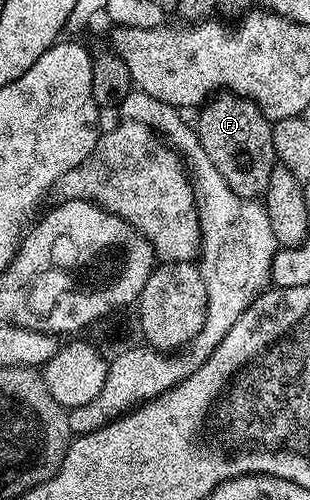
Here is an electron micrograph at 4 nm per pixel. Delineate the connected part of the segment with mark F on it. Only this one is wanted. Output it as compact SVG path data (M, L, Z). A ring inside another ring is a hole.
M235 95L213 96L196 115L194 128L200 150L207 155L210 163L214 163L230 191L249 199L263 195L270 183L270 171L278 163L272 138L273 122L254 102Z

